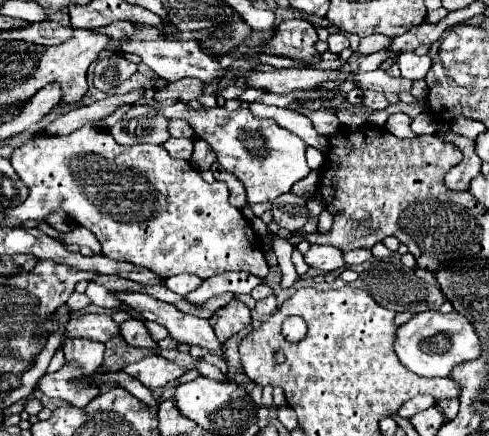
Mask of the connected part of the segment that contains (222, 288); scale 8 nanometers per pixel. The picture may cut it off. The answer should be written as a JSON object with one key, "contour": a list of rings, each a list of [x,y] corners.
{"contour":[[[226,272],[226,274],[218,274],[214,278],[204,280],[198,290],[186,294],[186,300],[194,302],[194,304],[202,304],[212,296],[224,294],[224,292],[232,292],[232,294],[250,294],[252,288],[256,288],[262,282],[262,278],[256,278],[254,274],[246,274],[246,272]]]}

